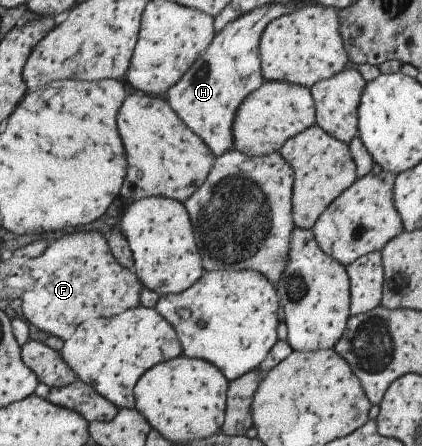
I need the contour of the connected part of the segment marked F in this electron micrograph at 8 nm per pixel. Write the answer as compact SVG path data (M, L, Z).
M97 231L71 232L61 236L51 244L43 256L28 260L28 269L35 276L33 290L25 291L21 299L23 316L31 328L39 328L41 333L57 336L63 341L70 339L77 327L90 318L103 318L118 315L127 309L140 305L140 294L145 288L139 280L136 270L119 264L109 248L103 233Z

